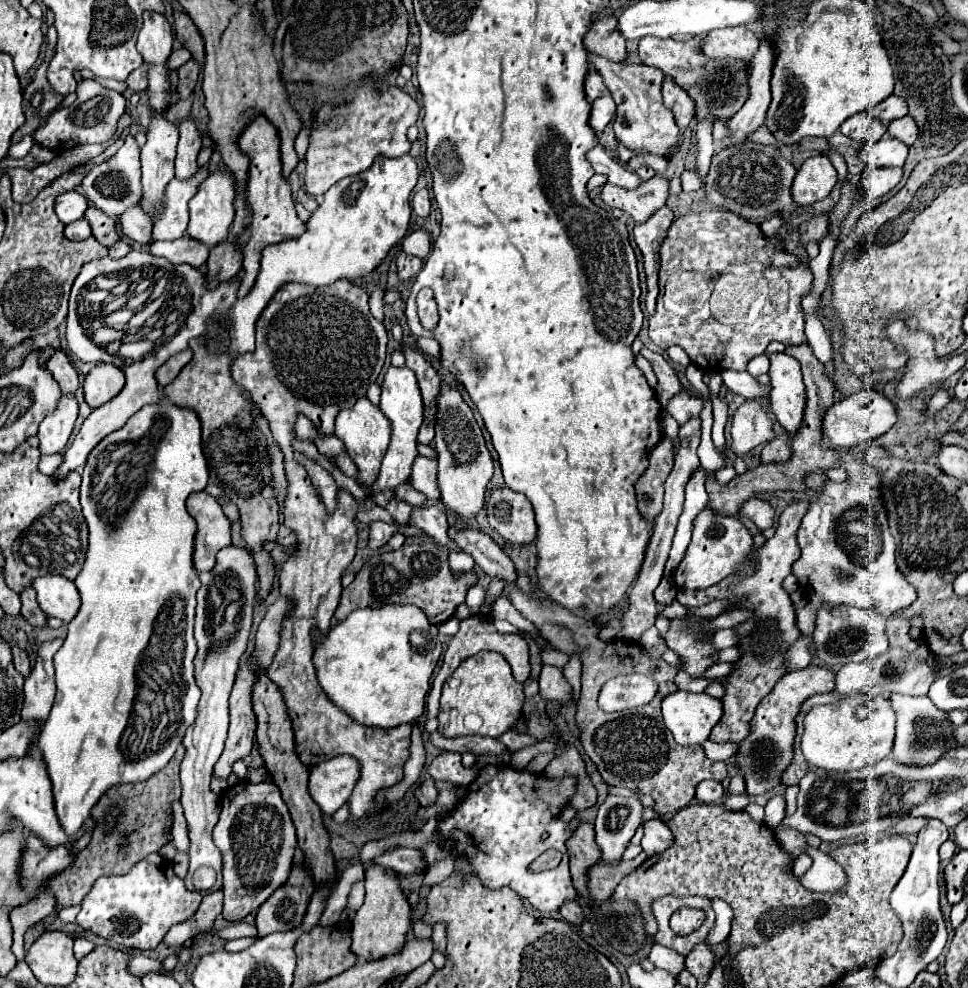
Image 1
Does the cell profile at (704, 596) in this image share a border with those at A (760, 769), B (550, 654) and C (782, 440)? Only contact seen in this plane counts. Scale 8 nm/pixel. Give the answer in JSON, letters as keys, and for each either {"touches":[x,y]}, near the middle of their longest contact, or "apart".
{"A":{"touches":[758,705]},"B":"apart","C":"apart"}

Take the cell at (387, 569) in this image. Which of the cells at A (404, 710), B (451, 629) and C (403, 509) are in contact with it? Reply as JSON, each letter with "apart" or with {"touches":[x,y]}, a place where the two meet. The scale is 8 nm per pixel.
{"A":{"touches":[390,604]},"B":{"touches":[445,620]},"C":"apart"}

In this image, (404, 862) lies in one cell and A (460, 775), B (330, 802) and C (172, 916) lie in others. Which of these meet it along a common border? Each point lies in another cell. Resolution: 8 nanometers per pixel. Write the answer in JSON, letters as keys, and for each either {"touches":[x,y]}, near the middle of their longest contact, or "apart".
{"A":"apart","B":"apart","C":"apart"}

